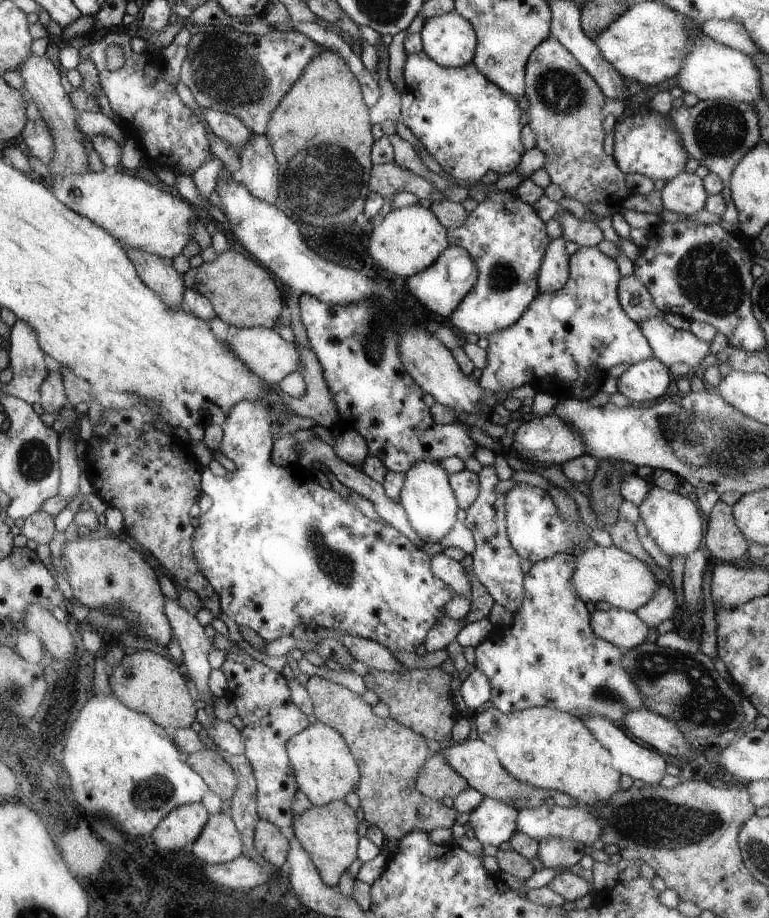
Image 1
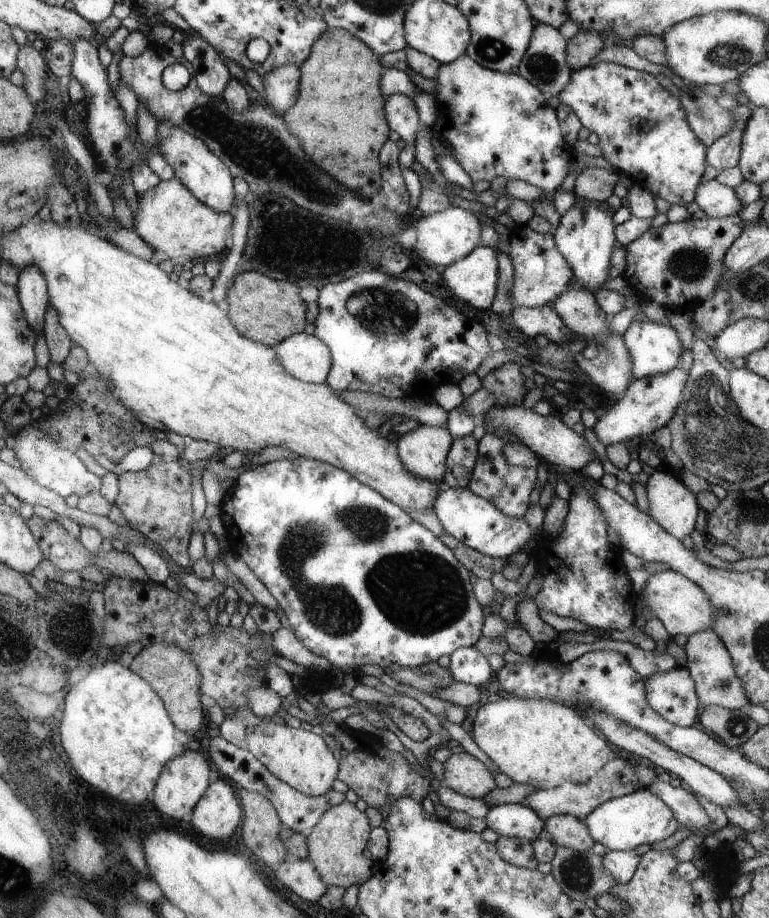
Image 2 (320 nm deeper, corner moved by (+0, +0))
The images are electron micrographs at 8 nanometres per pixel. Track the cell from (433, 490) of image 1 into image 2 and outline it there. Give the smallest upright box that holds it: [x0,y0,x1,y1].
[395,425,453,491]

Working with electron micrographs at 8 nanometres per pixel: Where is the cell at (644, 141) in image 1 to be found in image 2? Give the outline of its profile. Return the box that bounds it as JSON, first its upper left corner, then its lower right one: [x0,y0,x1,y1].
[557,62,707,206]

